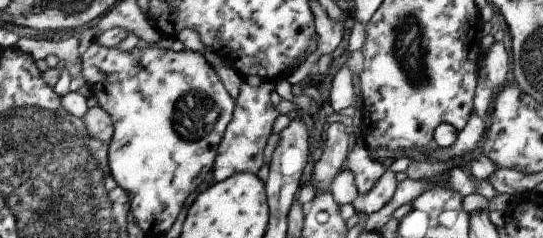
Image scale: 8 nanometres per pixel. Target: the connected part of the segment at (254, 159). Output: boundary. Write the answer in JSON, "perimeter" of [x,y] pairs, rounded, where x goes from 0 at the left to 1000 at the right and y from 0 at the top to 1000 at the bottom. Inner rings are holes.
{"perimeter":[[[486,340],[475,366],[464,366],[451,345],[442,361],[442,395],[433,420],[427,504],[401,622],[401,651],[390,714],[394,756],[387,777],[413,761],[433,727],[455,718],[473,731],[484,697],[484,639],[497,567],[503,563],[503,525],[514,483],[497,416],[497,391],[508,374],[510,353],[510,340]]]}

